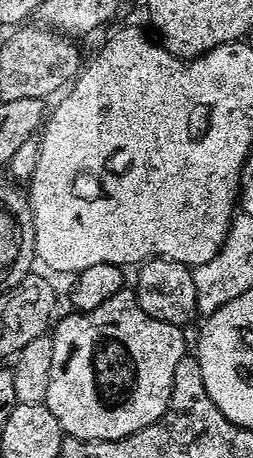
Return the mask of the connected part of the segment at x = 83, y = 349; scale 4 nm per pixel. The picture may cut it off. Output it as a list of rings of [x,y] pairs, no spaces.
[[[129,288],[115,292],[115,296],[111,296],[111,300],[106,300],[104,304],[99,304],[99,308],[69,312],[69,315],[61,323],[59,322],[51,330],[55,353],[51,356],[51,381],[47,383],[47,396],[43,405],[51,412],[51,416],[55,416],[55,420],[59,420],[62,431],[68,437],[82,438],[88,442],[119,440],[120,438],[131,436],[135,432],[147,428],[152,422],[158,422],[161,419],[171,400],[175,364],[179,364],[179,360],[187,353],[187,346],[185,346],[186,331],[182,327],[155,320],[155,316],[147,316],[147,312],[143,312],[143,308],[139,308],[136,293]]]

